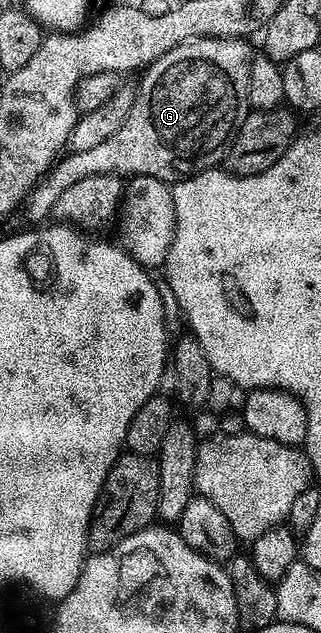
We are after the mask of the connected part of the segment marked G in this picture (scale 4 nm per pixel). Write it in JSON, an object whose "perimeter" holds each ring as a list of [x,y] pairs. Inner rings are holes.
{"perimeter":[[[196,36],[192,40],[174,46],[162,58],[148,65],[144,76],[136,88],[134,106],[130,106],[130,114],[126,114],[126,122],[114,130],[106,142],[95,145],[93,149],[69,151],[53,165],[39,184],[33,189],[26,201],[24,211],[32,220],[42,222],[55,209],[57,198],[65,193],[75,182],[82,178],[98,174],[119,176],[150,176],[164,183],[171,183],[190,174],[203,173],[215,167],[225,159],[228,146],[232,142],[240,123],[248,117],[248,87],[250,86],[250,66],[253,49],[248,49],[249,41],[244,38],[227,36]]]}

